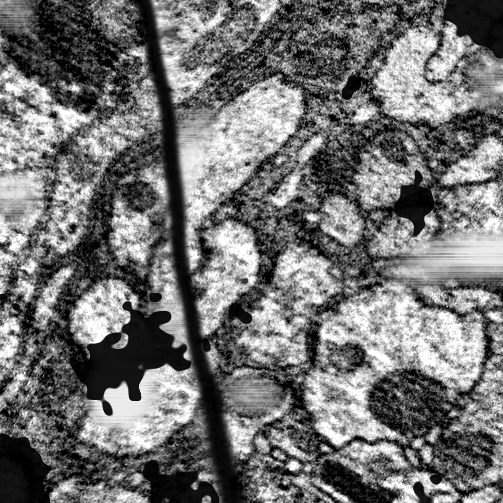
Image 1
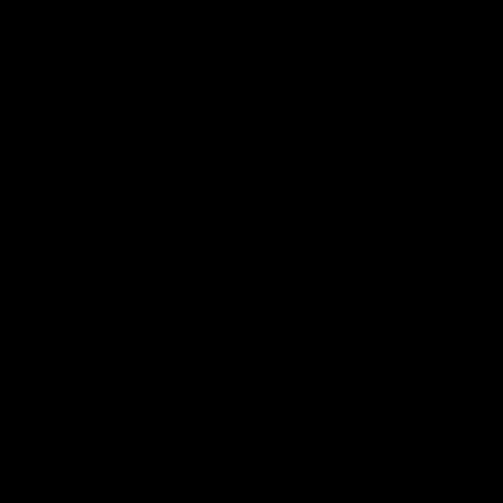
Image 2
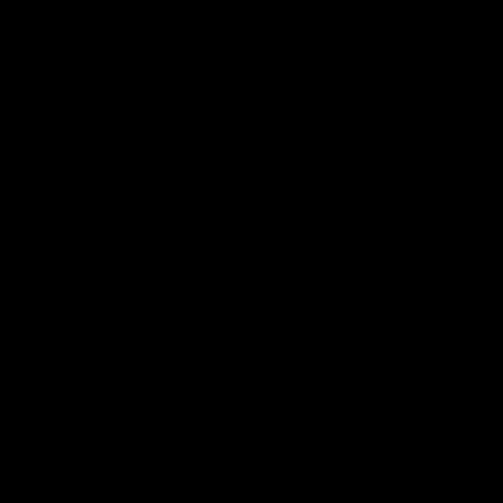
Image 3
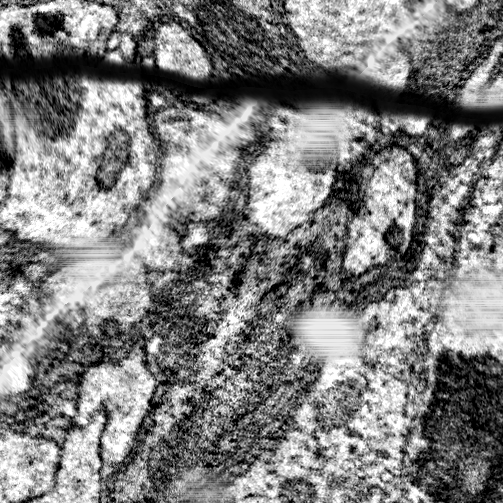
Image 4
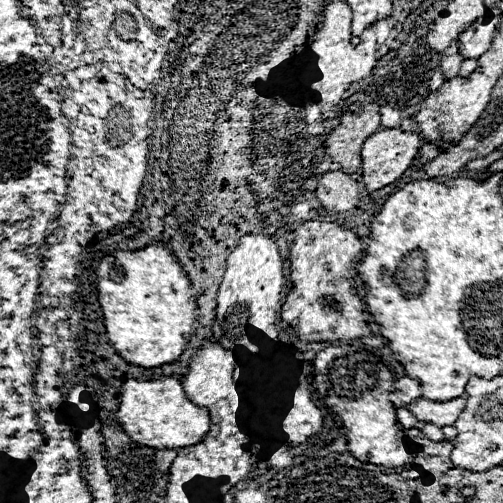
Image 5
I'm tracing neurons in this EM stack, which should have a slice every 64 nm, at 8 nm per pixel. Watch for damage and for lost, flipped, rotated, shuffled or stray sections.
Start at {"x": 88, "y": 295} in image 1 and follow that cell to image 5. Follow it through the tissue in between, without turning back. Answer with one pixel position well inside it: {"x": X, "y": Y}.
{"x": 156, "y": 414}

